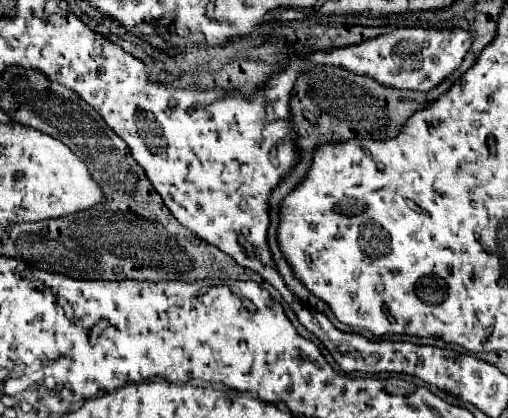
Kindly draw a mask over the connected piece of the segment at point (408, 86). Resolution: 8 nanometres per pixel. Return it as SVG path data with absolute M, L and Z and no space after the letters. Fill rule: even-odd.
M397 28L385 36L365 40L347 48L333 48L331 52L315 52L307 58L311 66L329 64L349 70L353 74L365 74L389 88L429 92L447 80L463 62L471 48L471 34L467 30L423 30L423 28Z

